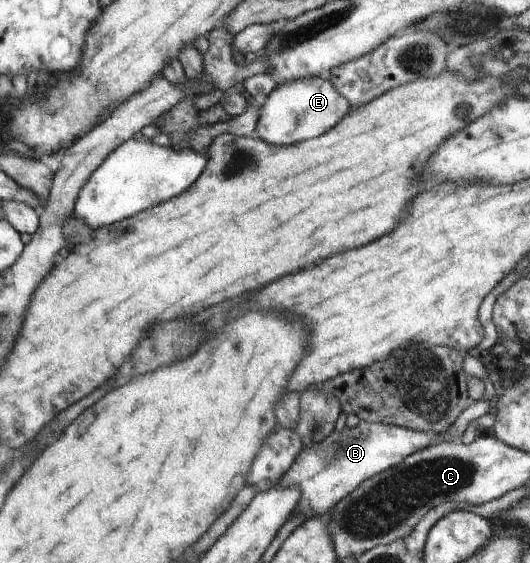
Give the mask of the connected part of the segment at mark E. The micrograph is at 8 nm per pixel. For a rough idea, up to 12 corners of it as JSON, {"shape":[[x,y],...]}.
{"shape":[[321,77],[278,84],[254,135],[290,146],[326,134],[351,107]]}

